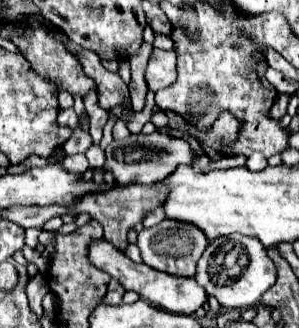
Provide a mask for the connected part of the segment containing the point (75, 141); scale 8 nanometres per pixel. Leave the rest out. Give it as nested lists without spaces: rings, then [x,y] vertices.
[[[79,119],[78,129],[73,132],[72,136],[62,146],[67,156],[85,153],[92,146],[92,138],[88,132],[83,129],[81,119]]]

